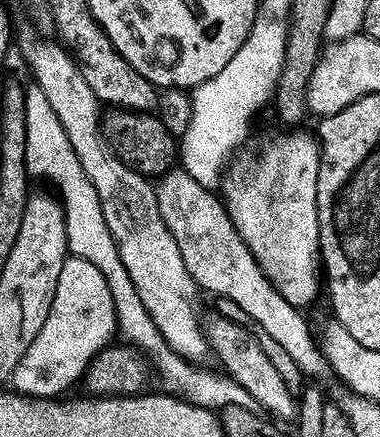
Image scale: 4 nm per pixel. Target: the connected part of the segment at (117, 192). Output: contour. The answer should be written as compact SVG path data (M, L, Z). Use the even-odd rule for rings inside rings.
M34 29L18 31L17 46L23 49L23 58L32 70L34 83L44 90L57 119L76 153L82 168L100 196L101 211L112 238L119 246L121 260L129 272L137 292L149 316L156 322L164 340L182 358L199 364L209 354L207 336L203 333L201 317L195 311L197 287L181 260L177 240L169 232L165 220L161 220L161 208L157 208L157 196L152 179L139 174L131 165L123 162L103 135L101 103L89 88L79 65L67 53L67 47L58 41L38 38Z

